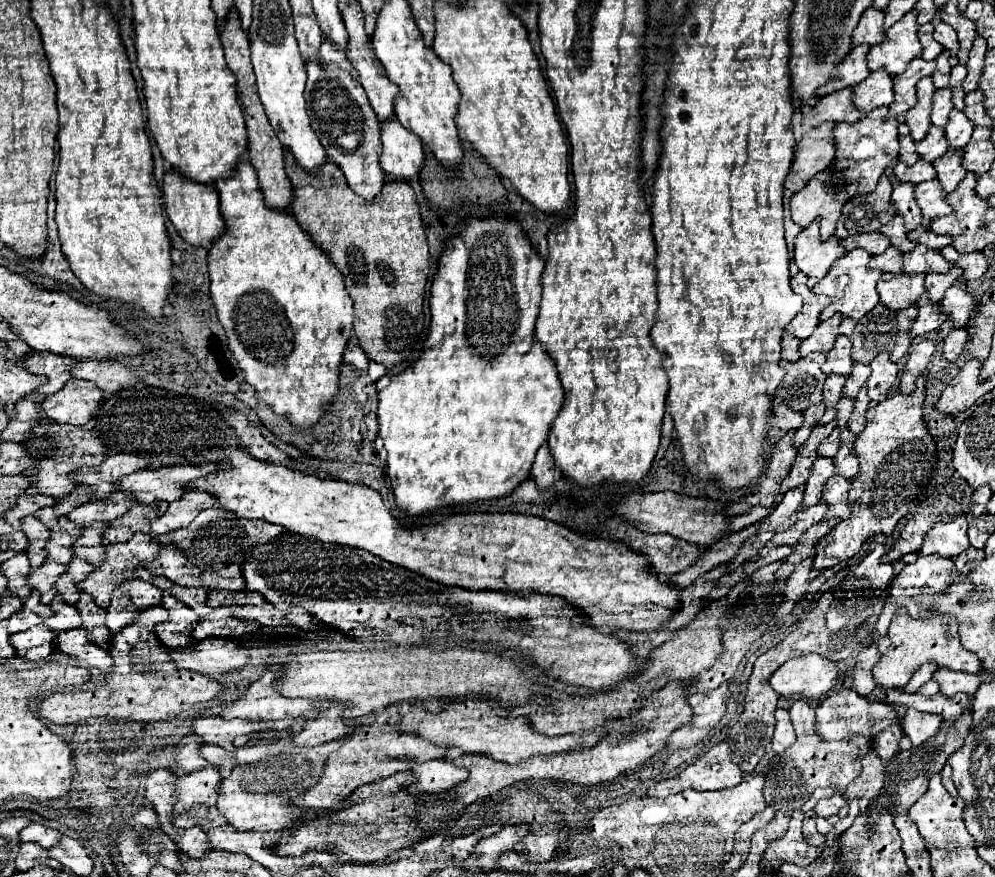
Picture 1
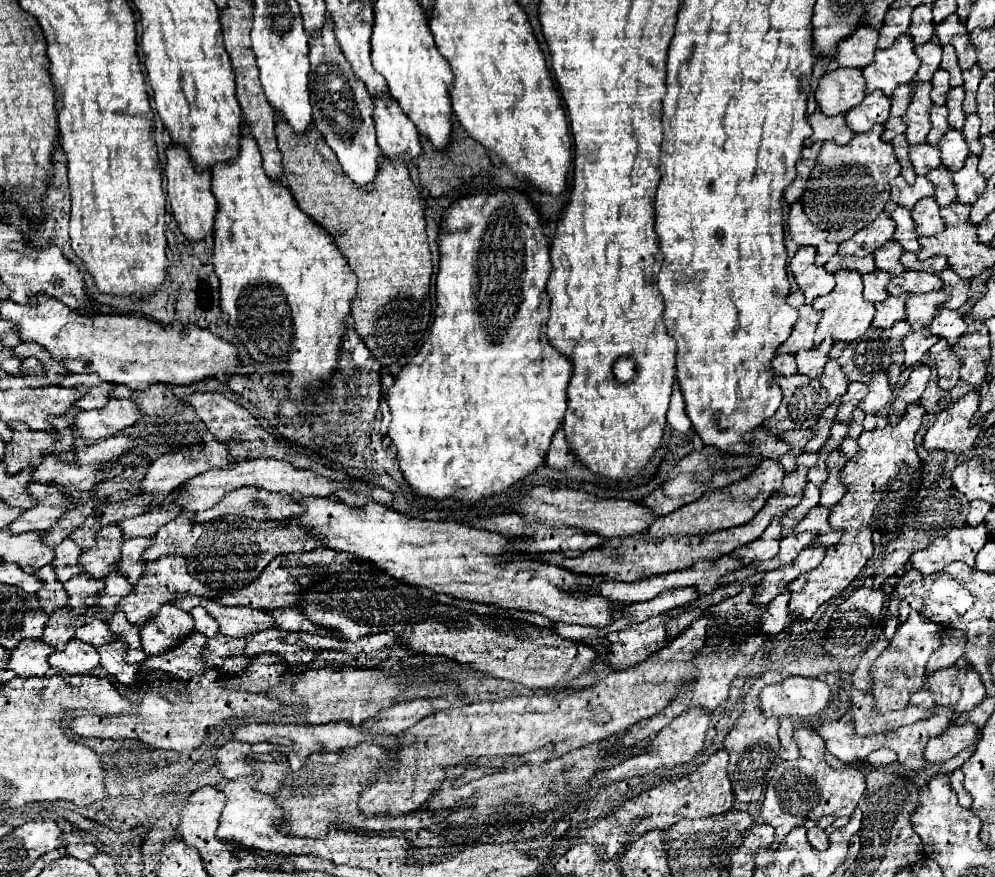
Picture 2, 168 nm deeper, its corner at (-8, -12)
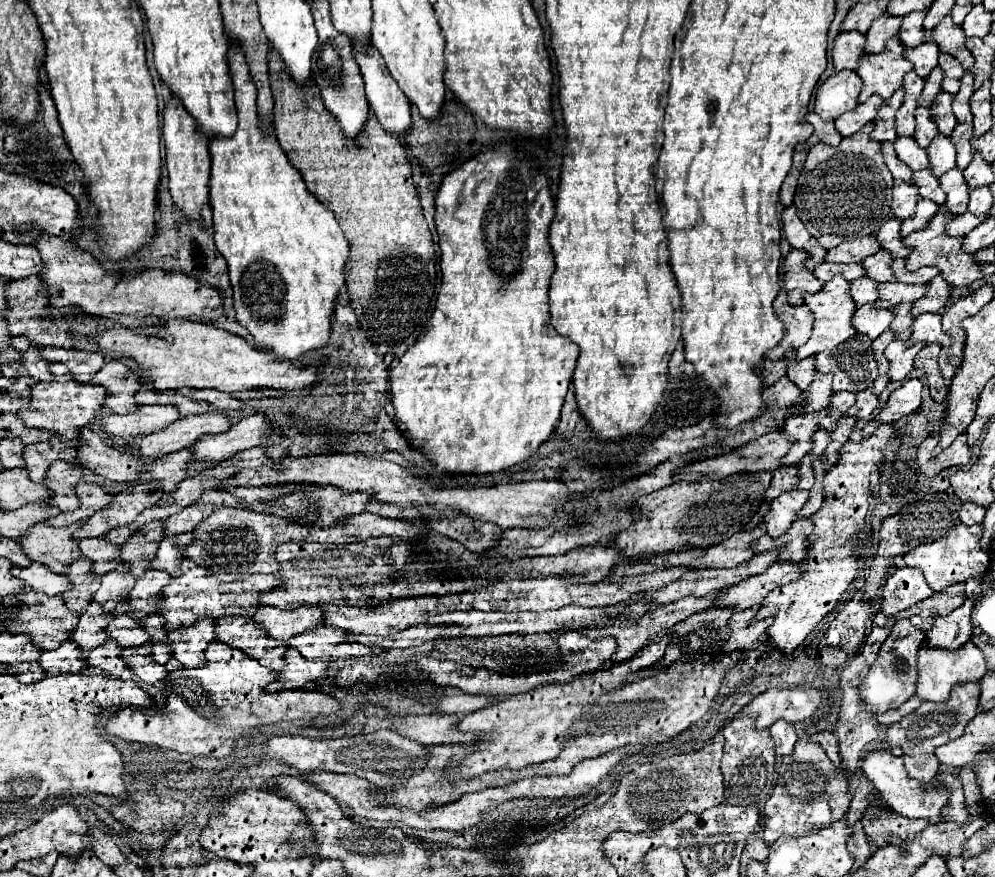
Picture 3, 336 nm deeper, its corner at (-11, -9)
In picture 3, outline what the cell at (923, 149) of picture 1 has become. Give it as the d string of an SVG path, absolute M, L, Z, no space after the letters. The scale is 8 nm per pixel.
M898 136L894 140L894 148L896 148L896 154L902 162L906 162L912 170L924 170L928 168L930 160L928 160L928 154L924 152L924 148L920 148L916 144L914 138L904 138L904 136Z

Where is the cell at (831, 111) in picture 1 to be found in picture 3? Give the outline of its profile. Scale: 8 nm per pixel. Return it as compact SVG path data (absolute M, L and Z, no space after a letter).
M816 112L806 114L806 120L814 126L814 134L808 140L810 144L816 144L816 142L824 142L824 144L830 144L830 146L838 146L840 144L842 136L836 130L836 126L834 126L832 120L822 120Z

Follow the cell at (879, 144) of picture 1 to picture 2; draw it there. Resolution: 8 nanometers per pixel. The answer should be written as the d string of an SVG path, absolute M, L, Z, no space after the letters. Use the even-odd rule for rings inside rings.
M877 125L877 127L871 127L867 133L855 135L847 145L835 145L833 141L825 141L821 147L821 153L817 157L817 165L807 179L807 187L805 187L799 203L803 205L803 211L807 213L809 221L815 227L829 233L829 241L843 243L845 239L853 237L857 231L861 231L863 227L873 223L873 219L883 211L885 203L889 201L889 197L883 197L883 195L889 193L889 181L899 175L901 165L897 163L897 159L893 155L893 145L881 141L883 129L885 129L883 125ZM869 177L873 179L875 197L869 197Z

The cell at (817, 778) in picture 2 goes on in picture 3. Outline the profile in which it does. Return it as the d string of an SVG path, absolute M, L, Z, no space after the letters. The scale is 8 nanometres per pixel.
M798 740L794 752L782 758L778 768L778 782L764 806L762 836L766 844L774 844L780 836L798 836L814 828L826 828L846 814L850 800L852 792L846 776L836 772L822 746L810 740Z

